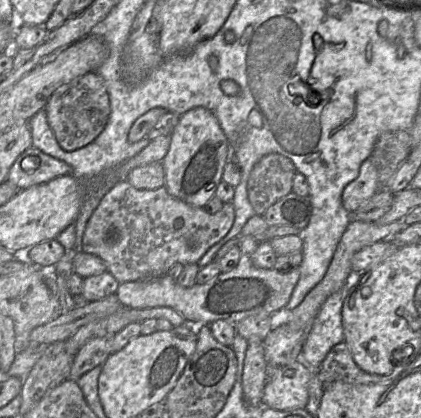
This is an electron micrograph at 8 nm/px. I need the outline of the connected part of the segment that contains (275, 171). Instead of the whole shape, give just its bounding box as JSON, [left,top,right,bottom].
[248,153,297,215]

